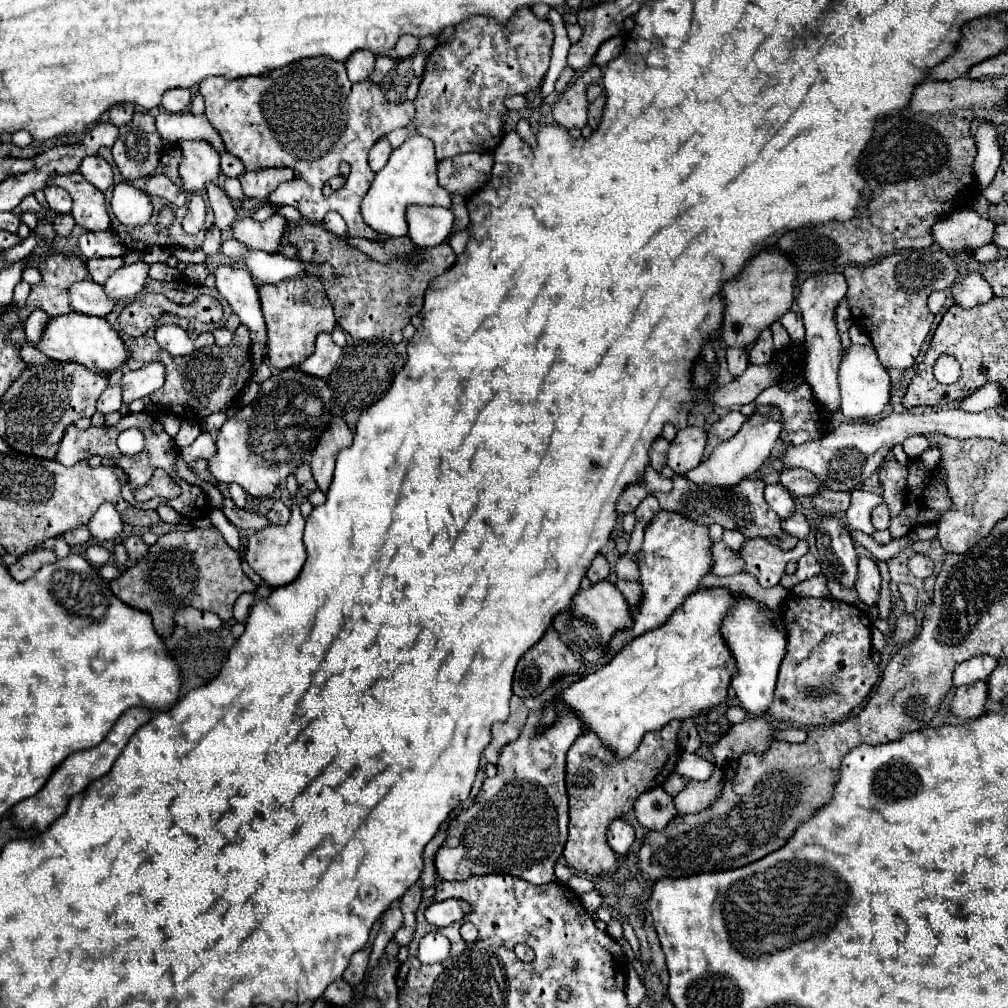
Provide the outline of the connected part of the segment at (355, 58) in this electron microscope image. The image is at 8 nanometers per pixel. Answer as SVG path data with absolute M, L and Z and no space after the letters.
M360 50L356 54L352 54L346 62L346 70L348 70L348 78L352 82L364 82L370 78L370 74L374 72L374 60L376 56L368 50Z

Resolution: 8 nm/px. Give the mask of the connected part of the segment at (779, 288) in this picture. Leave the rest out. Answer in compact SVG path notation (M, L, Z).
M764 250L750 258L742 272L724 282L722 300L724 300L724 322L720 334L720 346L730 348L748 348L762 328L768 328L780 316L784 316L794 302L794 284L796 284L796 268L792 262L782 256L778 250Z

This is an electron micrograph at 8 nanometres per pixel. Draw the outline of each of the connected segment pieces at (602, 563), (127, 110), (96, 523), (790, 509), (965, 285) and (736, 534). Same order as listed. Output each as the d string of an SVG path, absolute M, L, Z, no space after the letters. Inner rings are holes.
M598 554L598 556L592 560L590 568L588 568L588 578L590 578L592 584L596 584L596 582L600 582L600 580L606 580L608 572L610 572L610 568L608 568L606 558L604 558L602 554Z
M118 104L118 106L112 106L108 110L108 120L114 126L122 126L122 124L128 124L132 120L132 114L134 114L134 106L132 104Z
M102 504L88 522L92 538L96 540L118 540L124 534L124 522L112 504Z
M770 484L766 486L764 490L764 498L768 502L768 506L784 520L784 518L790 518L794 512L796 512L796 506L794 506L794 500L792 496L778 484Z
M972 272L972 274L964 276L960 282L956 282L952 288L952 294L954 294L956 304L960 304L962 308L986 304L994 298L992 286L988 286L988 282L984 280L984 276L980 272Z
M724 530L724 542L734 550L734 552L739 551L745 538L742 533L737 530Z

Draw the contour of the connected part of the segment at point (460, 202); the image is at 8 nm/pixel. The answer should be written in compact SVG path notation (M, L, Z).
M454 194L454 204L452 204L452 212L454 212L454 216L456 216L456 228L460 228L458 224L462 224L462 228L470 222L470 218L468 218L468 208L466 208L466 200L460 196L460 194Z

